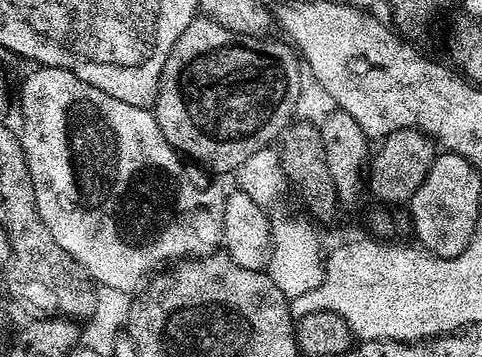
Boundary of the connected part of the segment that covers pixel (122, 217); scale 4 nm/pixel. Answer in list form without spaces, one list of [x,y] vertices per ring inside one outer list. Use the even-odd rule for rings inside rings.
[[[39,66],[34,70],[36,72],[29,73],[23,80],[23,89],[19,92],[19,112],[23,115],[21,143],[33,182],[37,210],[45,226],[49,226],[49,234],[53,234],[53,242],[57,242],[57,246],[61,246],[65,254],[72,256],[91,275],[96,285],[103,287],[104,284],[108,290],[131,292],[138,289],[144,283],[145,278],[150,277],[156,270],[162,269],[168,262],[182,261],[184,259],[183,240],[187,240],[187,248],[191,248],[191,236],[195,236],[195,240],[199,240],[199,248],[203,248],[203,240],[207,240],[207,232],[217,232],[223,235],[223,219],[220,218],[219,212],[211,212],[211,208],[219,208],[219,197],[223,192],[218,187],[198,188],[197,185],[187,181],[187,172],[182,164],[184,161],[180,153],[170,148],[165,142],[155,121],[154,111],[129,106],[129,102],[121,102],[118,98],[105,94],[105,90],[97,90],[97,86],[89,86],[89,82],[81,82],[77,74],[64,68]]]

